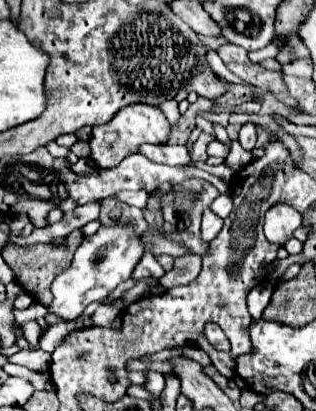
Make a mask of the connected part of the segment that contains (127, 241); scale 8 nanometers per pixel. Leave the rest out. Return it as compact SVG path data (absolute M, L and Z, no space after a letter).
M102 226L94 236L84 238L72 258L72 266L52 282L50 290L54 294L54 300L48 306L48 314L58 316L60 320L78 318L88 304L104 300L120 282L128 280L142 254L144 244L136 238L132 226Z

